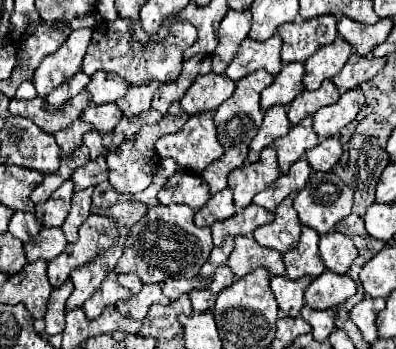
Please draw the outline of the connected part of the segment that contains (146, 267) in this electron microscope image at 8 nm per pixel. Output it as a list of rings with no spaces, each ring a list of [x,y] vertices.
[[[187,205],[149,207],[149,213],[131,227],[131,233],[127,235],[127,241],[125,241],[125,251],[115,265],[115,273],[135,273],[143,283],[163,283],[169,277],[173,277],[173,279],[197,277],[199,269],[203,267],[203,263],[209,259],[209,253],[213,251],[213,239],[211,239],[209,227],[199,229],[193,223],[193,215],[195,215],[195,211]]]

